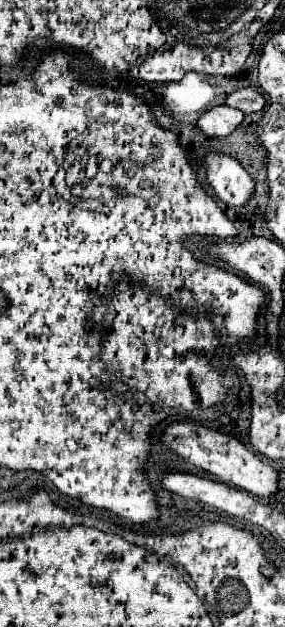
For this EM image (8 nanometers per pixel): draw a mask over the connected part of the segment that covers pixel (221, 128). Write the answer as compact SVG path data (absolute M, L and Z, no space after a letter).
M216 106L198 120L198 128L208 136L228 136L242 124L242 120L244 114L238 108Z

